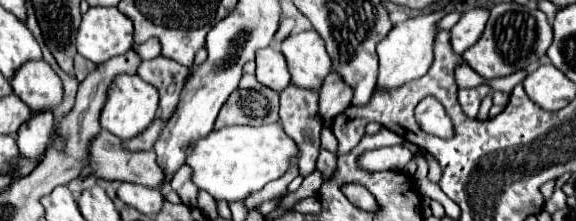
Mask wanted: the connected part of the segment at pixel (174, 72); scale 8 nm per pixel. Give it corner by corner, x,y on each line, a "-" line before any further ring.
158,56
152,60
144,60
144,64
138,68
138,76
158,88
160,118
166,124
172,118
172,114
176,112
180,94
186,86
186,80
190,78
190,68
178,64
172,58

